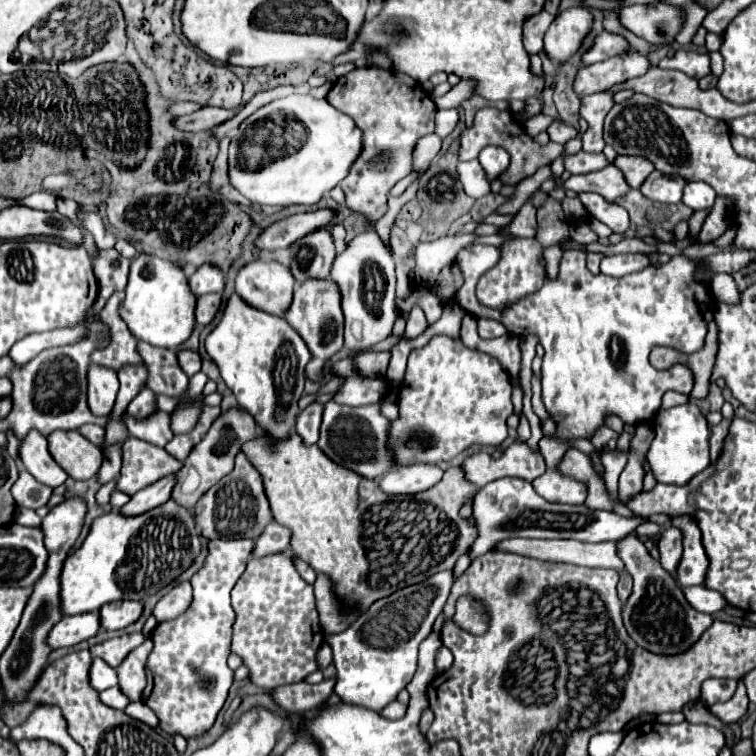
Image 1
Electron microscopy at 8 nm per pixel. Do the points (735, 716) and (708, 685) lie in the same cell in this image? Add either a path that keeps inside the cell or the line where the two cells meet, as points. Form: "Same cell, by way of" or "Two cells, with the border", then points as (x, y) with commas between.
Two cells, with the border (705, 705), (712, 706), (718, 703), (728, 702), (735, 695), (739, 680)

